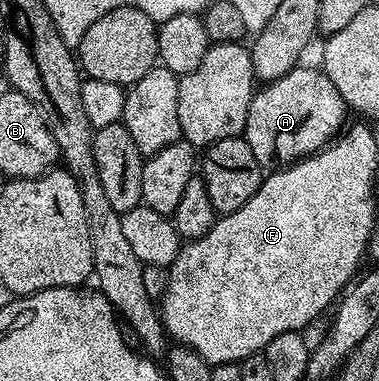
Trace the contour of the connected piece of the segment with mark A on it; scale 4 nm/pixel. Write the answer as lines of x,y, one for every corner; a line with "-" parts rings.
302,68
289,69
280,79
263,84
255,92
252,103
248,107
244,136
248,147
252,147
252,155
256,155
256,159
263,167
285,167
294,164
295,161
301,161
303,157
309,157
310,154
331,144
347,124
348,110
340,91
332,87
332,79
328,79
328,75
322,72
321,68

